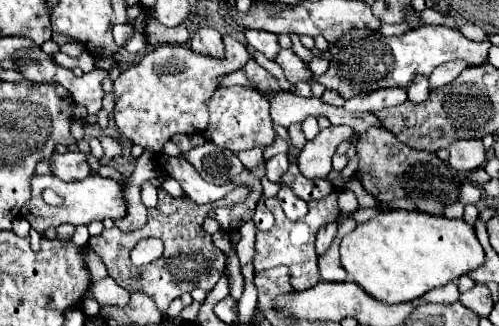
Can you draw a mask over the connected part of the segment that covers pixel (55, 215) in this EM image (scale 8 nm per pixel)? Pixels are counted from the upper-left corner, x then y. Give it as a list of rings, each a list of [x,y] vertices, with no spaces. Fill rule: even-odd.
[[[34,175],[32,177],[32,199],[28,201],[30,217],[26,217],[30,221],[30,225],[34,229],[38,229],[40,233],[44,233],[48,227],[52,225],[60,225],[60,223],[70,223],[70,225],[88,225],[90,221],[102,221],[106,217],[110,219],[122,219],[126,215],[126,203],[122,199],[122,185],[100,177],[100,175],[90,175],[82,181],[72,181],[72,183],[64,183],[62,179],[56,179],[56,175]],[[44,189],[52,189],[62,197],[62,205],[58,207],[50,207],[44,199],[42,199],[42,191]]]

